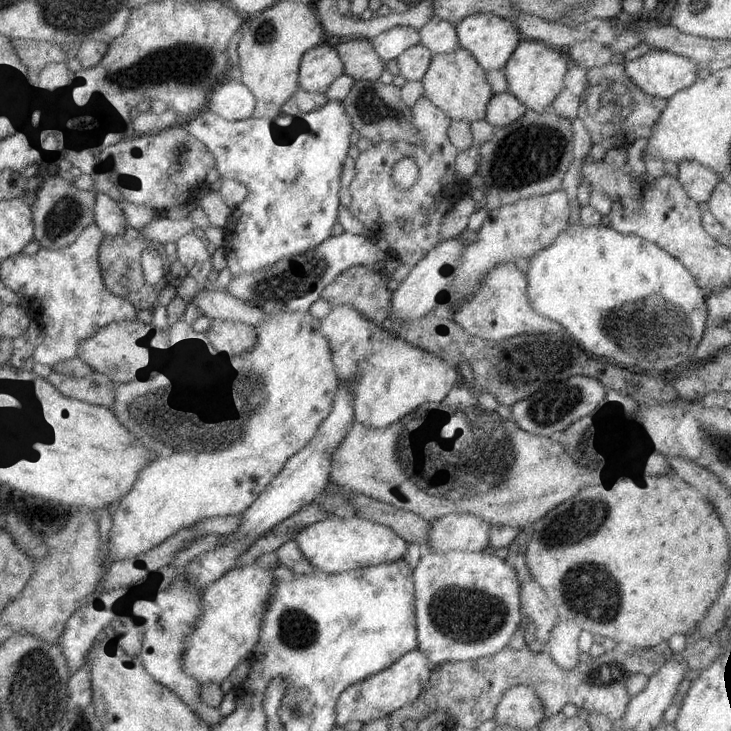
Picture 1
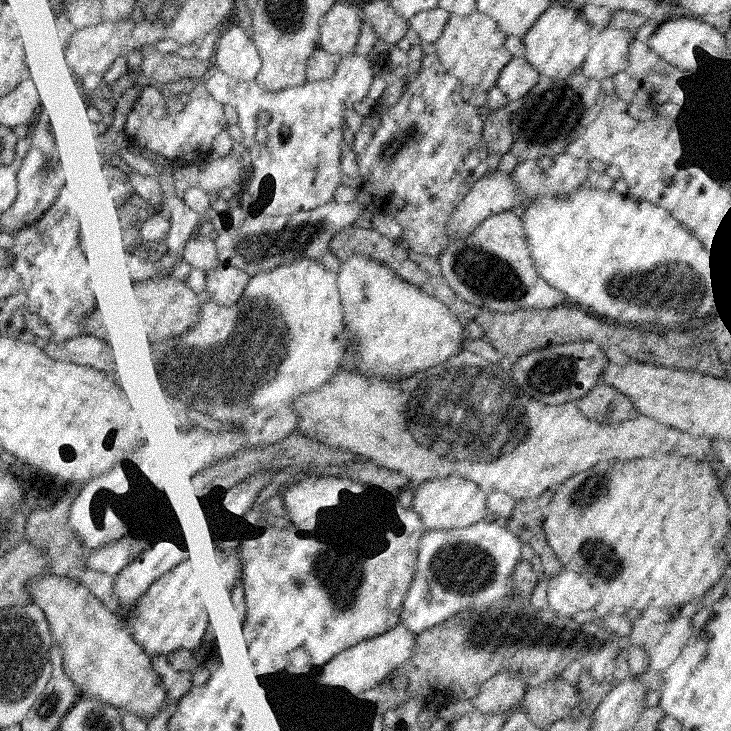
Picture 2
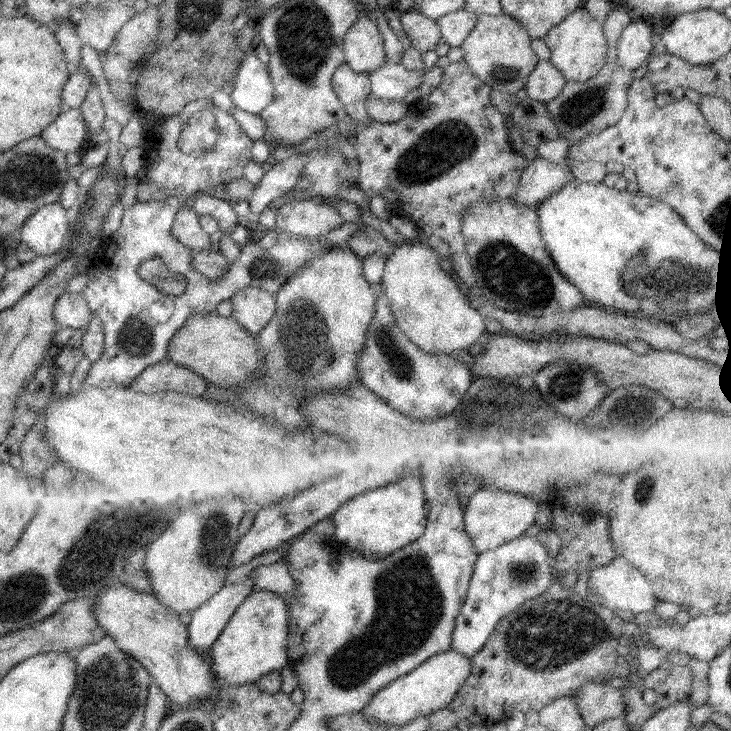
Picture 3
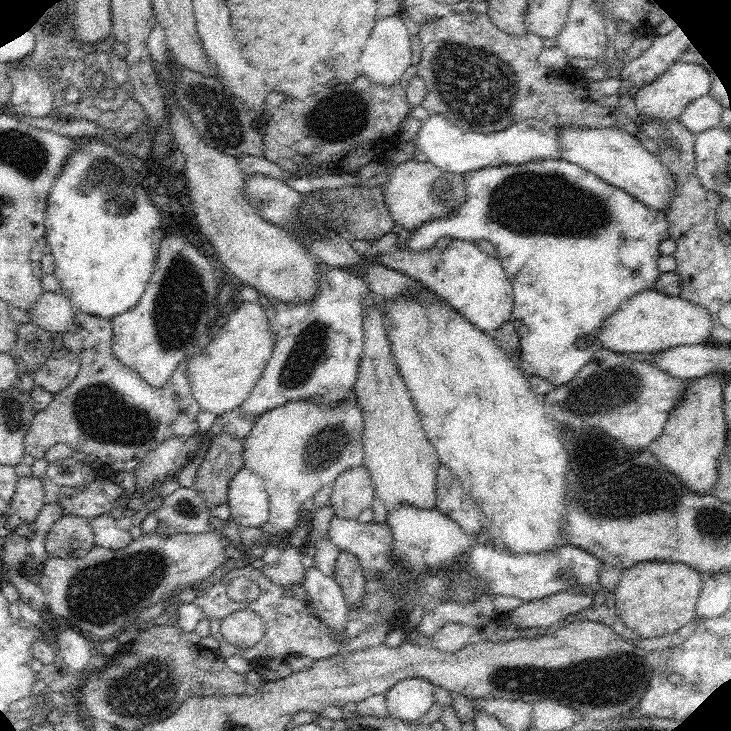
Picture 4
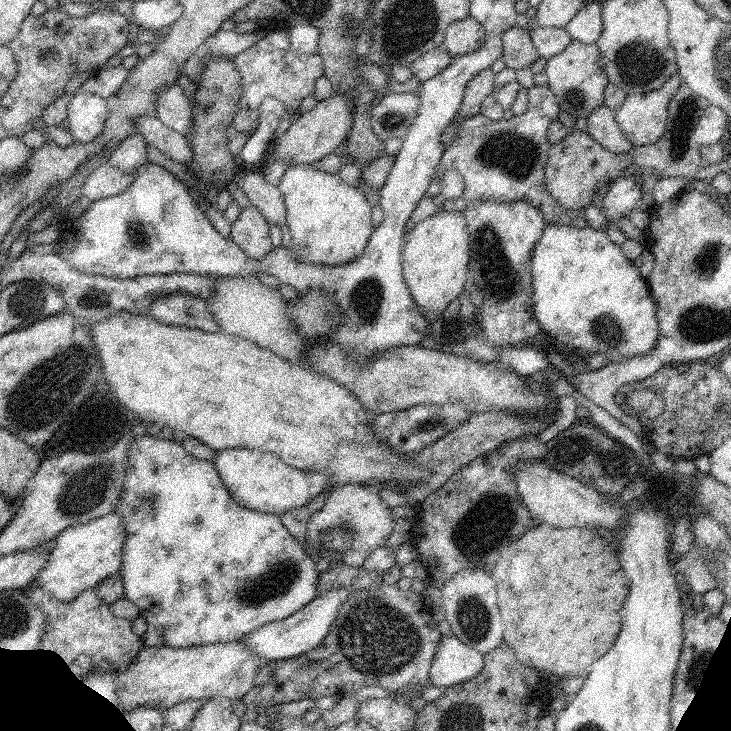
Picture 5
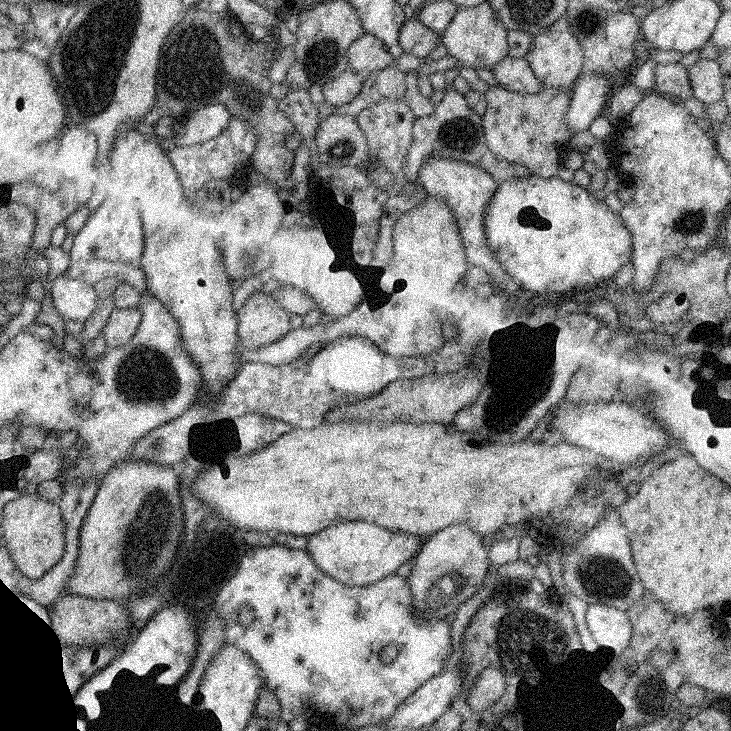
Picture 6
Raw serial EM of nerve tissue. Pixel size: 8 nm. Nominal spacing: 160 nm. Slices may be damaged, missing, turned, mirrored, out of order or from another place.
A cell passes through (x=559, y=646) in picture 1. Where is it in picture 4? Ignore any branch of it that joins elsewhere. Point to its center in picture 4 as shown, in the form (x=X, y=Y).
(x=387, y=56)

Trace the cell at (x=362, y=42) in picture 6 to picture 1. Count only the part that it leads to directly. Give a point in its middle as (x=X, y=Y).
(x=320, y=67)

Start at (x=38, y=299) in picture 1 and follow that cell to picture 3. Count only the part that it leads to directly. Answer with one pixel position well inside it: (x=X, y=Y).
(x=137, y=320)

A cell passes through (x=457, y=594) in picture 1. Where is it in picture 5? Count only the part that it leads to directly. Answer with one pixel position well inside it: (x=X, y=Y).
(x=304, y=630)

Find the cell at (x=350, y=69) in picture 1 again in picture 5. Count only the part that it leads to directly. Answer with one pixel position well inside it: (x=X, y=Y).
(x=518, y=52)

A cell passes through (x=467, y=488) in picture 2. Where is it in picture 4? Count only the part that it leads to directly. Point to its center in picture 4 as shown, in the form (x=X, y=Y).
(x=417, y=192)

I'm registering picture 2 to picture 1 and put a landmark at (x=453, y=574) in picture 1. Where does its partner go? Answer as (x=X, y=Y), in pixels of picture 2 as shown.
(x=462, y=538)

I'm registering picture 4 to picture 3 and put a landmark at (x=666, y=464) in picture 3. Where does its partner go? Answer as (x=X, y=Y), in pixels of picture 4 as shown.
(x=265, y=67)

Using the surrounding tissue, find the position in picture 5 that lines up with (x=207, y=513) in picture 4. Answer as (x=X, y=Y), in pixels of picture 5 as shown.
(x=360, y=140)

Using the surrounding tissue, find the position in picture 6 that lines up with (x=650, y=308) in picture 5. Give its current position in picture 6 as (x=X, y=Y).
(x=642, y=225)

